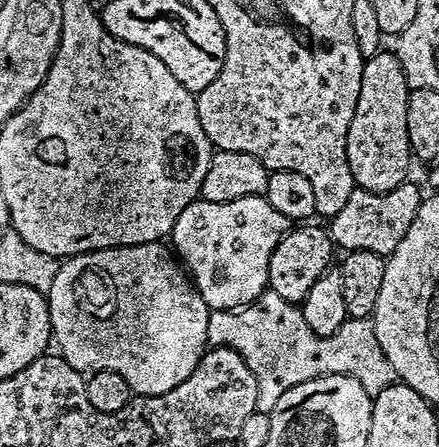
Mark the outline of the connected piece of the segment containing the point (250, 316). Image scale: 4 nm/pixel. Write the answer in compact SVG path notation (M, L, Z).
M271 290L265 291L255 304L241 310L209 311L208 344L212 348L229 348L245 360L257 379L258 412L275 413L287 392L330 376L354 378L373 398L394 383L392 367L378 342L371 319L350 318L335 336L319 336L310 330L297 305Z

